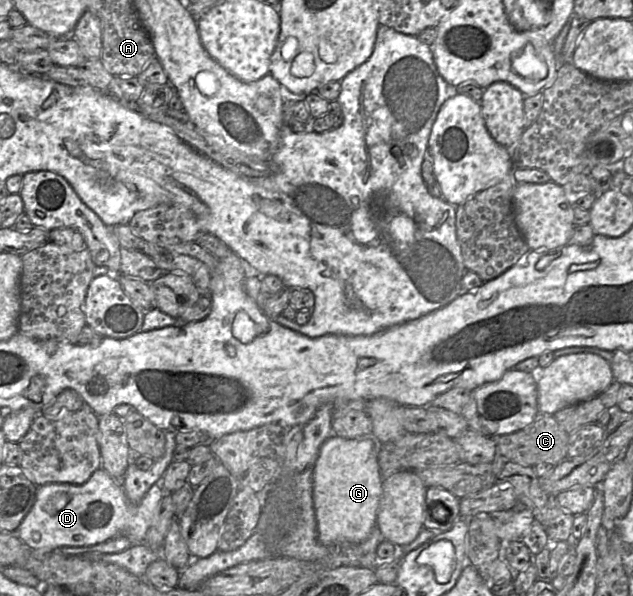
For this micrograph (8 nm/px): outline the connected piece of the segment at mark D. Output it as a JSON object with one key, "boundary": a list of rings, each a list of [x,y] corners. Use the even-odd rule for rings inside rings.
{"boundary":[[[103,468],[96,470],[84,484],[49,483],[40,485],[36,490],[35,502],[17,528],[16,535],[34,551],[54,551],[60,547],[90,546],[120,535],[127,537],[132,545],[145,544],[145,538],[152,526],[155,510],[162,498],[170,493],[164,488],[162,481],[163,477],[148,490],[137,504],[129,501],[122,485]]]}

